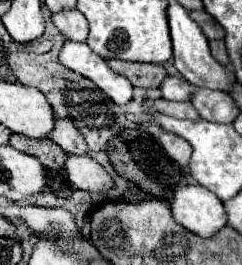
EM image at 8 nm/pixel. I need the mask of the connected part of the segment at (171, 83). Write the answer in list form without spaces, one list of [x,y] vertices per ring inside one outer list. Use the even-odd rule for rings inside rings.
[[[167,76],[167,80],[163,80],[159,90],[161,90],[161,96],[165,100],[185,100],[187,102],[191,98],[191,94],[195,92],[195,86],[183,78]]]

